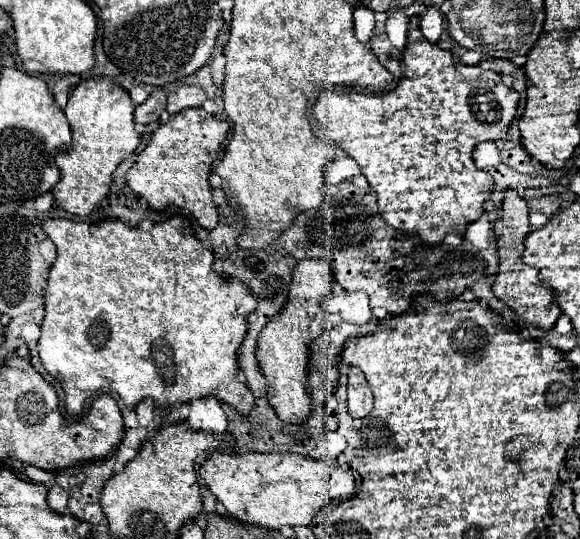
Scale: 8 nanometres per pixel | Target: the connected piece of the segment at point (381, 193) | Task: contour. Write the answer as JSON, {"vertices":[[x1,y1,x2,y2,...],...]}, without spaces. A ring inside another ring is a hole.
{"vertices":[[411,16,409,20,403,64,405,72,397,88,391,92,383,96,369,96,351,90,325,90,313,110,327,138,359,164,361,172,375,188,383,220,397,230,417,232,423,242,435,244,449,232,463,236,467,224,475,222,485,212,483,204,491,196,493,178,491,174,475,168,471,154,481,140,505,138,503,130,515,118,519,94,505,86,499,74,483,70,481,66,467,66,451,52,431,44,421,34,417,16]]}

